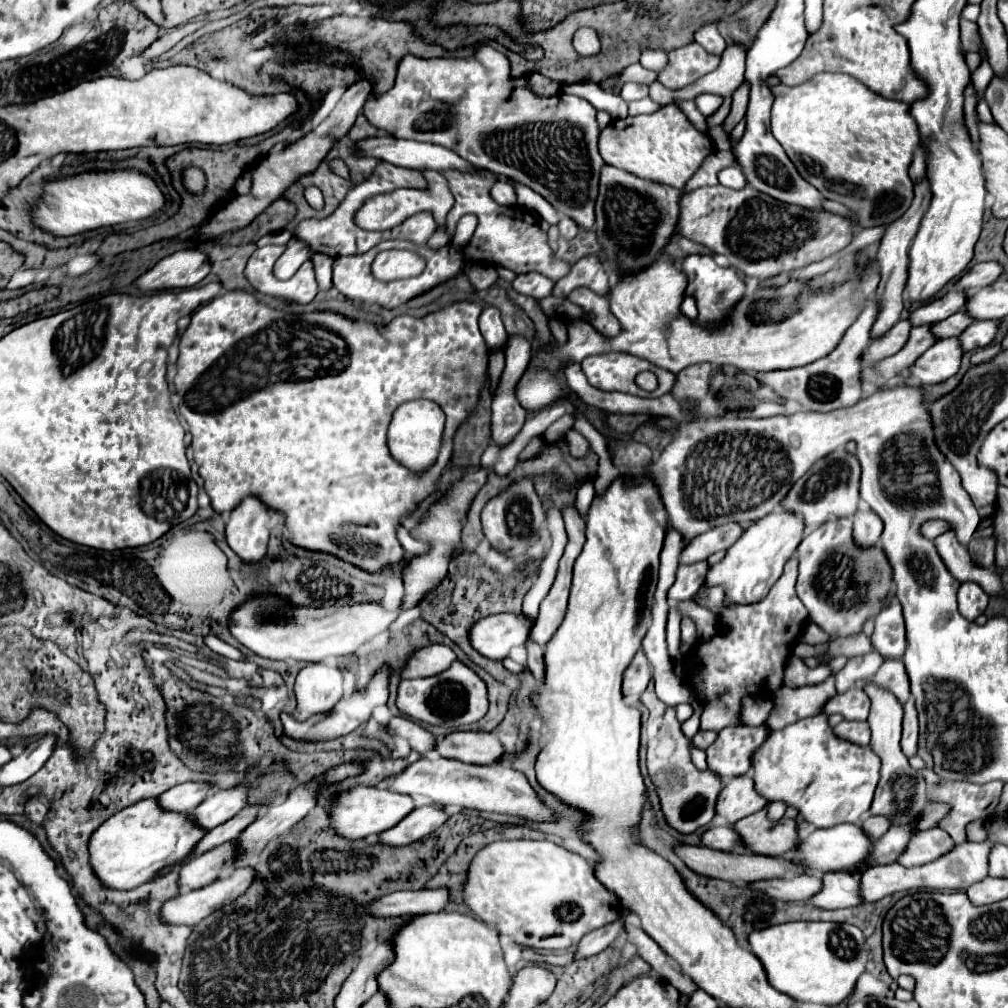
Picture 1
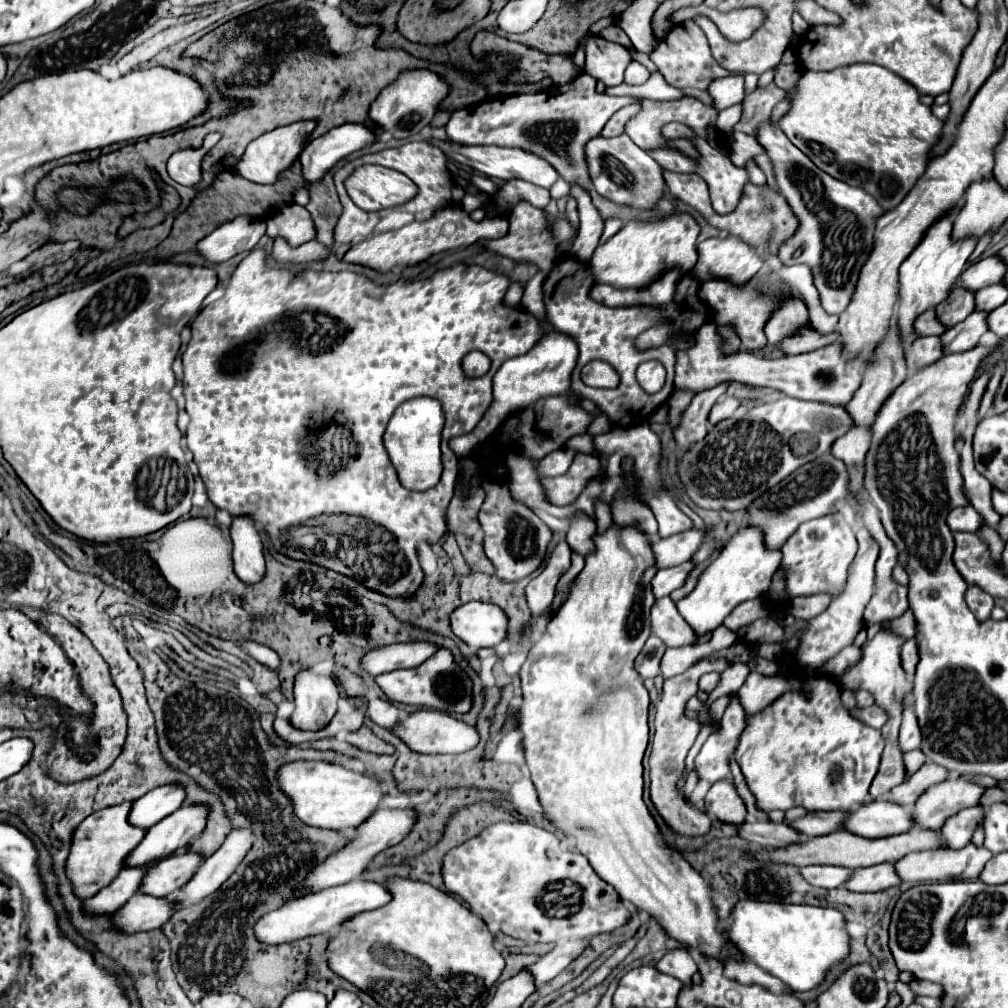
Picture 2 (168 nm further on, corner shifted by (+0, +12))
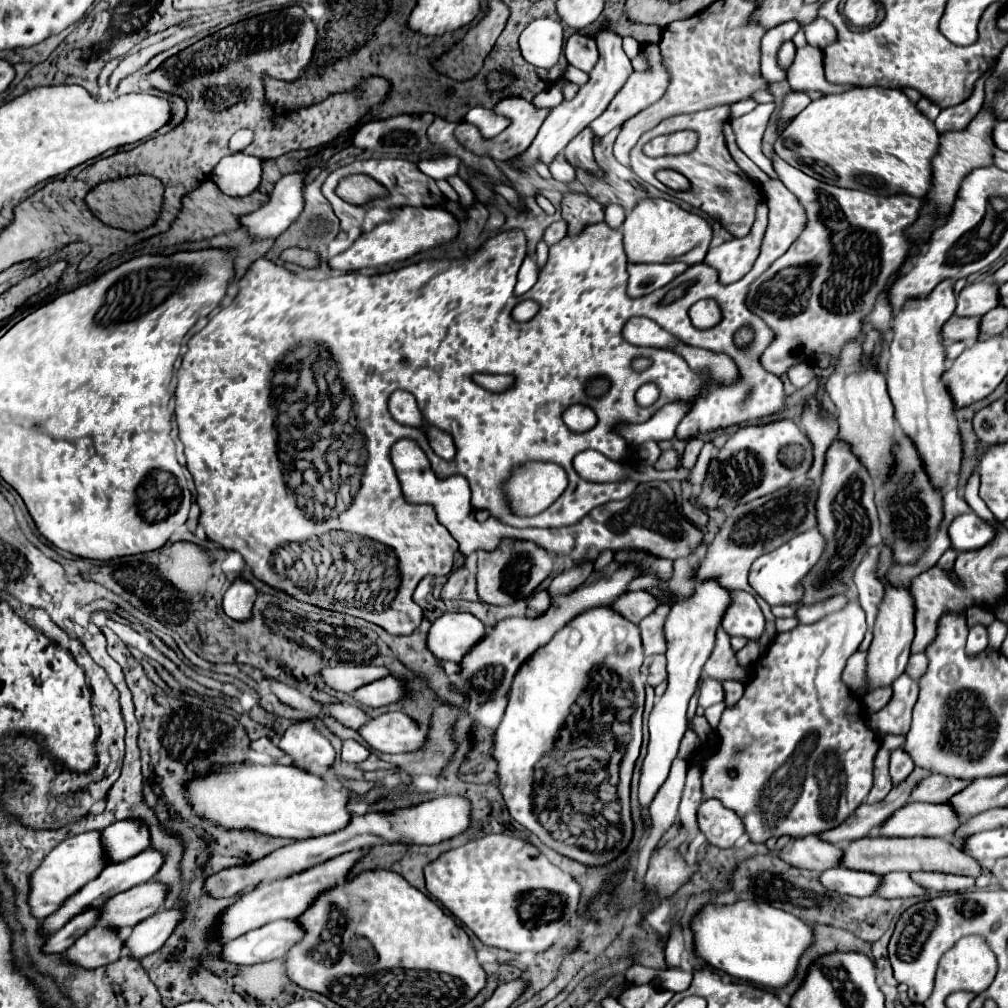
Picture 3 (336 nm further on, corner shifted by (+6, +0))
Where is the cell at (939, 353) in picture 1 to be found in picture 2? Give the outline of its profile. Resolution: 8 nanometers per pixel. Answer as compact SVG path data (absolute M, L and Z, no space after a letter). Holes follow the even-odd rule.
M973 311L965 321L957 323L949 331L945 331L945 335L941 337L943 345L945 345L945 351L947 353L959 353L959 351L973 349L979 343L981 335L989 331L987 315L989 313Z

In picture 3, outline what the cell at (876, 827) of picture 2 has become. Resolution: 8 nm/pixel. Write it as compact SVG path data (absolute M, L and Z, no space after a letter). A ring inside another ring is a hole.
M907 803L897 809L877 831L879 837L949 837L961 819L945 803Z

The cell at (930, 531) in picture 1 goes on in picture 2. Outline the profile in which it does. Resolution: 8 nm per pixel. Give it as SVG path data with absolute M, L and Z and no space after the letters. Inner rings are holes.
M957 507L949 513L947 517L947 525L951 527L951 531L969 531L969 533L977 533L983 527L983 517L971 507Z

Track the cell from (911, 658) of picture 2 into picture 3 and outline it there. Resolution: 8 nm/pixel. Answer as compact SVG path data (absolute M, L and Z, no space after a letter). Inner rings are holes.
M915 653L915 655L909 657L905 673L911 675L913 679L919 679L925 673L925 667L927 667L927 657L923 653Z

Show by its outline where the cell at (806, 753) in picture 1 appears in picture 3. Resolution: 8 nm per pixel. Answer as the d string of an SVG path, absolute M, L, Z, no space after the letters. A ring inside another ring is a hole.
M849 599L849 603L841 611L837 611L833 615L827 615L827 617L823 617L817 623L797 625L793 631L779 633L773 639L773 645L769 647L767 657L763 655L755 663L755 667L753 667L755 675L745 685L745 693L739 699L739 703L733 705L731 709L725 709L725 713L721 717L721 723L717 727L717 749L713 749L713 751L709 751L705 755L695 755L689 761L693 765L703 765L703 795L707 799L711 799L711 797L719 799L725 807L733 809L743 819L745 831L747 831L747 835L751 837L753 843L765 843L769 837L781 837L781 835L803 837L803 835L815 835L815 833L833 829L833 827L841 825L865 801L867 793L871 791L871 785L873 785L873 761L875 761L875 755L877 755L877 749L881 747L881 743L879 743L877 735L871 729L865 727L865 709L861 707L861 701L855 699L855 695L851 695L851 691L847 689L847 685L843 685L843 681L841 681L843 665L845 665L847 657L851 657L857 651L859 643L865 637L865 629L867 629L867 625L865 625L865 611L861 609L861 605L859 605L857 599ZM729 769L735 769L737 775L729 777L727 775ZM839 771L845 771L845 777L847 777L845 787L839 787Z

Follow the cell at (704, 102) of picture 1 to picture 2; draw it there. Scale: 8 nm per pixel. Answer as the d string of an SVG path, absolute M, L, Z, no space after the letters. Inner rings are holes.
M741 77L717 79L709 85L709 95L713 97L713 107L723 111L745 99L745 81Z

